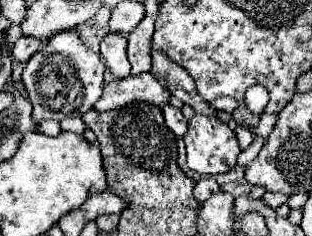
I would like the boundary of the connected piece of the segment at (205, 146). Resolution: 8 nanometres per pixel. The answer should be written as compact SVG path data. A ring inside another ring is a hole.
M193 115L189 119L189 131L185 133L185 149L187 149L187 167L201 175L219 175L227 173L237 165L237 155L241 153L237 145L237 137L227 123L221 123L217 117Z

